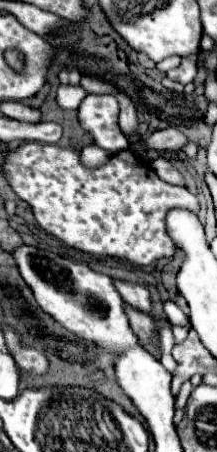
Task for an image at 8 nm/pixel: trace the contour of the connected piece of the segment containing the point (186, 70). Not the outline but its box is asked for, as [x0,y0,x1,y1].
[167,55,199,85]

